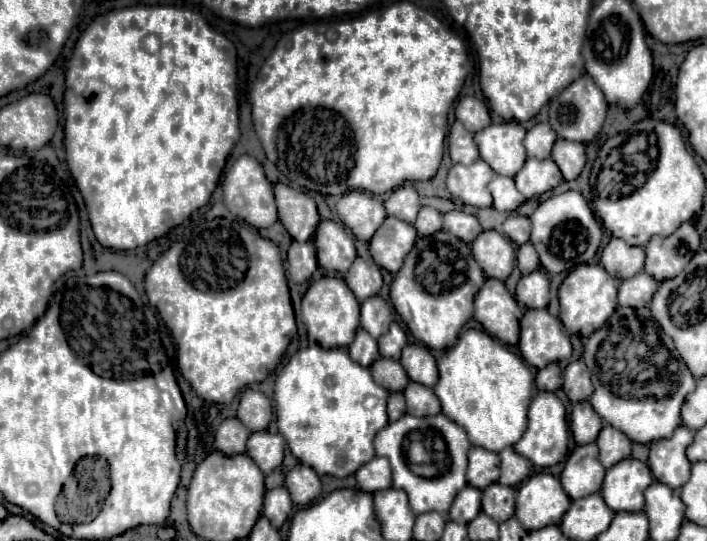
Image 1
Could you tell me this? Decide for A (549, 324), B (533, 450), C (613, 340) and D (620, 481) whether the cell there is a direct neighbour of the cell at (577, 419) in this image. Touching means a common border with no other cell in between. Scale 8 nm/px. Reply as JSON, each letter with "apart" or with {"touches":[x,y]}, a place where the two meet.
{"A":"apart","B":{"touches":[569,427]},"C":{"touches":[595,411]},"D":"apart"}

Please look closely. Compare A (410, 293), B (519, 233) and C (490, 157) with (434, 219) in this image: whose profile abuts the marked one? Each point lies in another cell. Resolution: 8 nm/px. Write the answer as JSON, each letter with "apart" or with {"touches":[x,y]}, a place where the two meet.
{"A":{"touches":[430,235]},"B":"apart","C":"apart"}

